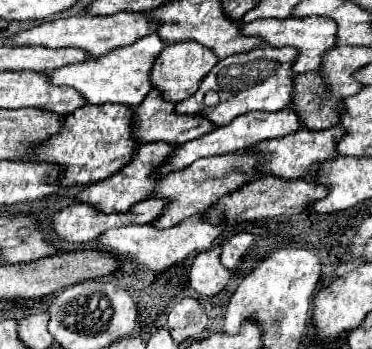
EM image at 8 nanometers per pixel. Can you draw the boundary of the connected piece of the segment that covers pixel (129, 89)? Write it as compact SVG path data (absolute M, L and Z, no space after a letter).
M152 33L152 35L140 37L132 45L112 49L110 53L104 53L100 57L90 57L82 63L72 63L72 65L64 65L60 69L54 69L48 73L48 81L52 85L66 85L66 87L76 89L90 105L122 103L122 105L134 107L152 89L148 73L152 69L154 59L158 57L158 53L162 49L164 49L164 45L162 45L160 37L156 33Z

